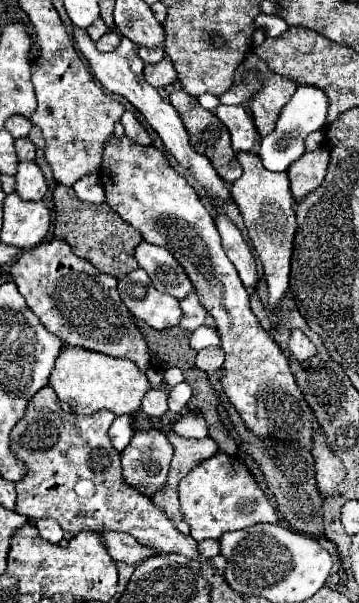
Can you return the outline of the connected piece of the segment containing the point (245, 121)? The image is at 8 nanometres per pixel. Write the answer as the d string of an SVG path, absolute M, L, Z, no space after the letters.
M218 105L216 107L216 117L228 127L230 137L232 137L232 147L234 151L252 151L254 143L258 139L258 131L248 115L248 111L240 105Z

